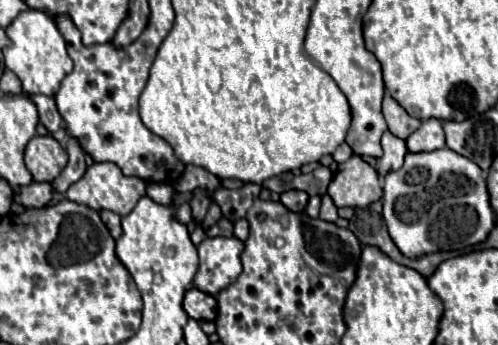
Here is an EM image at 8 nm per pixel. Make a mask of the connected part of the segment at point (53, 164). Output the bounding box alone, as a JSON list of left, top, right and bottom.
[26,136,66,182]

